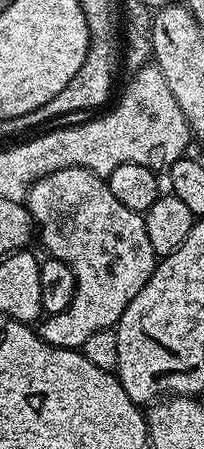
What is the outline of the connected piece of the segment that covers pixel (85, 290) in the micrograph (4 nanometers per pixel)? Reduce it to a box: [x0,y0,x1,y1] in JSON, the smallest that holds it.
[25,169,157,350]

